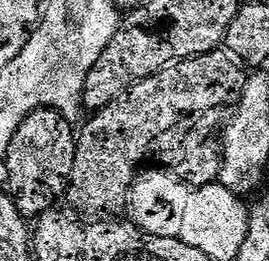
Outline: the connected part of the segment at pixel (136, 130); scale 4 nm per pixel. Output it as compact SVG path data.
M213 47L208 53L198 53L169 65L172 65L169 69L168 66L161 68L153 77L130 86L117 101L99 110L84 130L79 130L70 182L70 198L77 210L100 213L96 215L112 215L115 209L123 210L137 174L149 163L159 163L175 171L180 177L190 179L193 186L209 185L219 178L222 141L217 134L215 137L210 130L204 129L204 120L223 109L231 110L239 102L248 86L249 70L243 59L227 47Z

